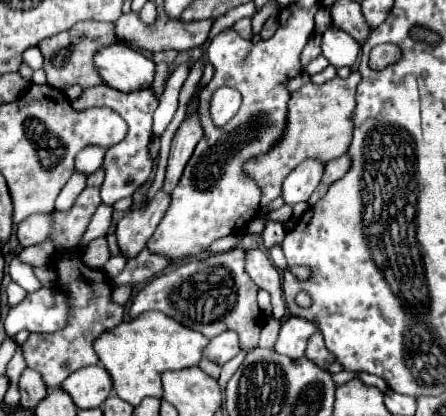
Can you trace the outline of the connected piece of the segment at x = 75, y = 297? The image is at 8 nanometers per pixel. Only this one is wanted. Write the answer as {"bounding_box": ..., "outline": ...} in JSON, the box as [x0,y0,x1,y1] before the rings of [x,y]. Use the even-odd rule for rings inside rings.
{"bounding_box":[17,168,125,388],"outline":[[[99,168],[95,174],[87,176],[87,188],[79,194],[79,198],[75,200],[75,204],[67,210],[67,212],[51,212],[51,214],[33,214],[29,218],[25,218],[19,228],[17,228],[17,238],[21,242],[23,248],[27,246],[37,246],[43,244],[47,240],[51,240],[51,244],[55,246],[55,262],[51,264],[51,268],[55,270],[57,278],[53,288],[59,290],[61,294],[67,296],[67,306],[69,306],[69,316],[67,316],[67,324],[65,328],[51,332],[51,334],[29,334],[29,338],[21,344],[21,352],[23,358],[27,362],[27,366],[31,370],[37,370],[43,378],[43,382],[49,388],[57,388],[61,386],[61,382],[75,370],[83,368],[83,366],[91,366],[97,364],[99,358],[93,352],[93,338],[97,338],[101,332],[117,326],[119,322],[123,322],[125,318],[125,306],[123,304],[115,304],[111,300],[111,282],[107,278],[105,272],[89,268],[83,262],[83,252],[81,252],[81,240],[83,234],[87,232],[87,226],[91,222],[93,212],[97,210],[97,206],[101,204],[101,184],[105,178],[105,170]]]}

